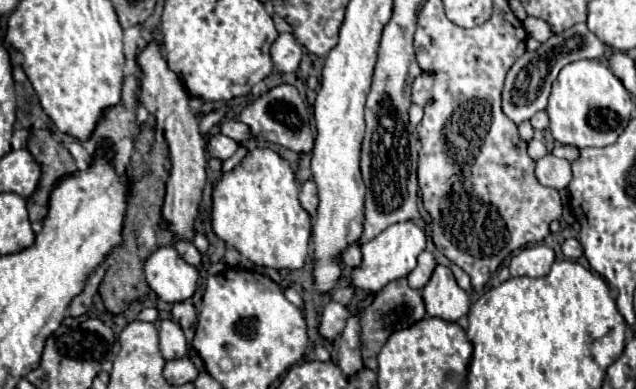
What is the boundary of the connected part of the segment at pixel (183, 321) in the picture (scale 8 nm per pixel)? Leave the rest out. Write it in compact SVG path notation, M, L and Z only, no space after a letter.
M182 301L182 303L174 303L172 307L172 319L182 327L182 329L190 329L196 321L196 309L192 305L192 301Z

